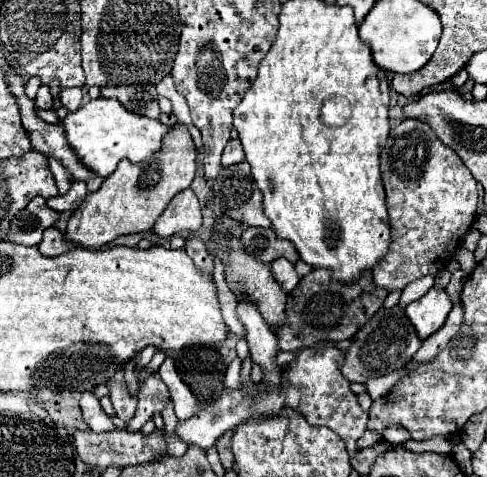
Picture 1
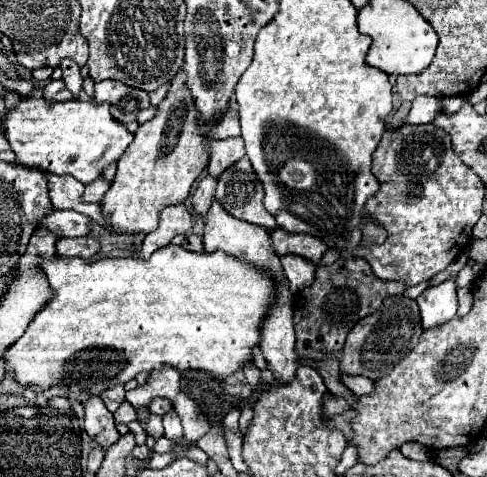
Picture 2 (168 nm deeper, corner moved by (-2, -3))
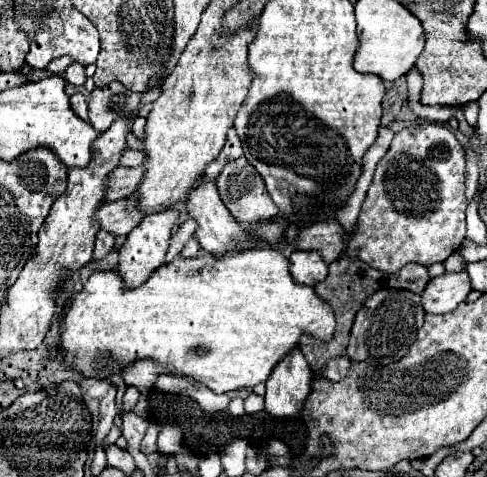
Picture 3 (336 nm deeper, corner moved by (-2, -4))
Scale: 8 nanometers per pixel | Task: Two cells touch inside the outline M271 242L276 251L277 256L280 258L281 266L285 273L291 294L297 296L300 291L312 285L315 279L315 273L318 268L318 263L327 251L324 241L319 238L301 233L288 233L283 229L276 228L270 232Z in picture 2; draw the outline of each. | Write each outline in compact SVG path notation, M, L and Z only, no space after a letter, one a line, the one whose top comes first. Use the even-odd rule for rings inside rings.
M276 228L270 232L270 237L274 251L279 258L293 254L318 264L327 251L324 241L308 234L288 233Z
M293 254L284 255L280 261L293 297L312 285L318 264Z

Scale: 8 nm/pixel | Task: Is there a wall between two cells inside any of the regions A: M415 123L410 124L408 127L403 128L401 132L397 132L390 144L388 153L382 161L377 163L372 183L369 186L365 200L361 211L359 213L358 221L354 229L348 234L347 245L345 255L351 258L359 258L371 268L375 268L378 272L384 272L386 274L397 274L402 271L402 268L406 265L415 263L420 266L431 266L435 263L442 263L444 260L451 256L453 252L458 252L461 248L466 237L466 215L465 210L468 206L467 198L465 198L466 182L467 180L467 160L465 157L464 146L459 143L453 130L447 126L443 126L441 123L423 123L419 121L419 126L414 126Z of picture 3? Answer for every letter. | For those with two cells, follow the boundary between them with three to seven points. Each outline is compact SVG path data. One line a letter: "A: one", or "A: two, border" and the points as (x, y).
A: one

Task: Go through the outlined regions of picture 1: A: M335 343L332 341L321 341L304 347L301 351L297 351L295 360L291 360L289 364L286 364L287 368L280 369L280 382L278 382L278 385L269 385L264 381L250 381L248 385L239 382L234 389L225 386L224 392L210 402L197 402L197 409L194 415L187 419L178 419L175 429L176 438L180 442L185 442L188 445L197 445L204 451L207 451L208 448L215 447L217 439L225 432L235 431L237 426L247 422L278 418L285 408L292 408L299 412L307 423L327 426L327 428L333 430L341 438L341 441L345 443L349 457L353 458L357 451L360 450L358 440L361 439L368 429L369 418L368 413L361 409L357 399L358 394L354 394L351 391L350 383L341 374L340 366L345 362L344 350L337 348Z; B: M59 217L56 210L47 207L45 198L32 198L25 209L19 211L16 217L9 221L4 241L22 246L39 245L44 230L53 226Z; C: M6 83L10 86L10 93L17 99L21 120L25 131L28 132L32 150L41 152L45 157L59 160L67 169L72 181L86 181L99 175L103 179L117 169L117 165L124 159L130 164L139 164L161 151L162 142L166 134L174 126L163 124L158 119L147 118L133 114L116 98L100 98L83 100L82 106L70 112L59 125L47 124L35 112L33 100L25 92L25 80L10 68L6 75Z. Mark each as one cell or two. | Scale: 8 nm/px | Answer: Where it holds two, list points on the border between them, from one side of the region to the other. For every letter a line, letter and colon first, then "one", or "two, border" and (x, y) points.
A: one
B: one
C: two, border (60, 124), (65, 134), (65, 139), (77, 158), (96, 174)

